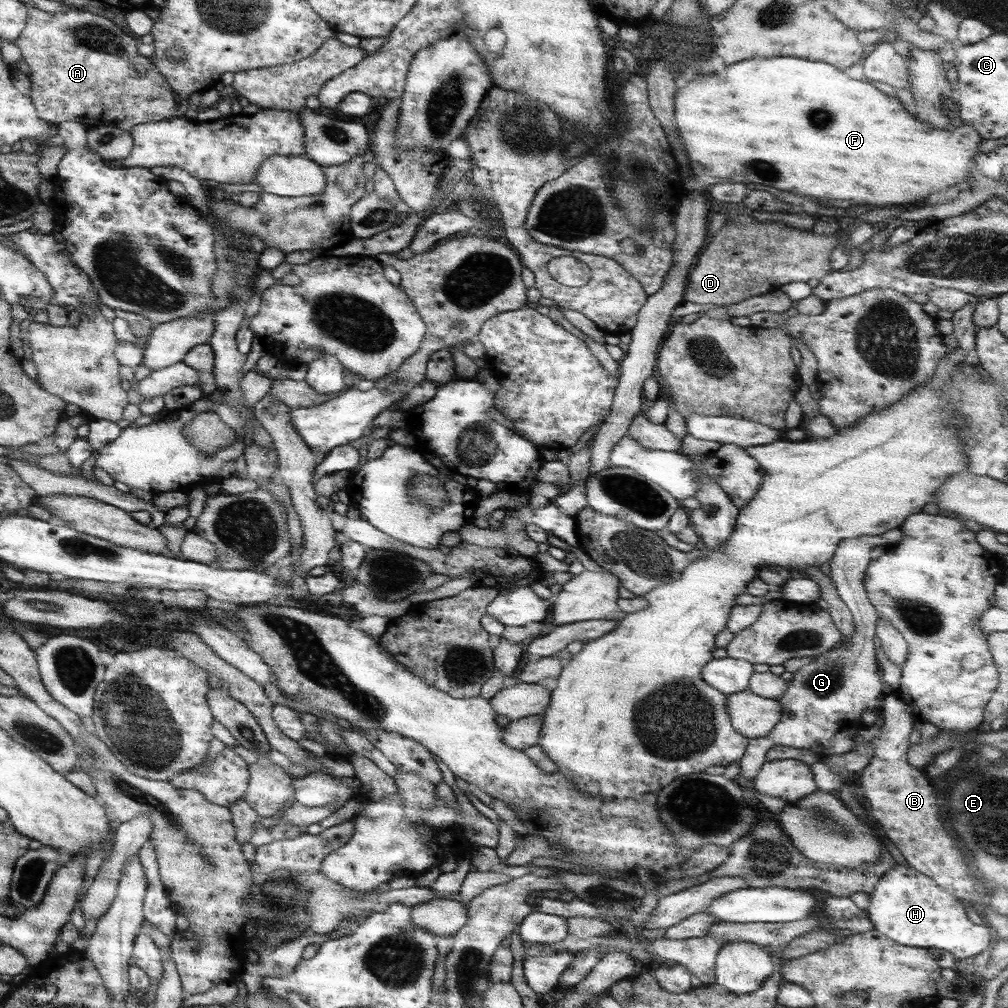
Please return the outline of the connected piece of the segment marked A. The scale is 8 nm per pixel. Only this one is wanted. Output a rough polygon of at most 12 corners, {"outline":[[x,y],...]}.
{"outline":[[28,7],[40,120],[180,117],[138,40],[96,10]]}

